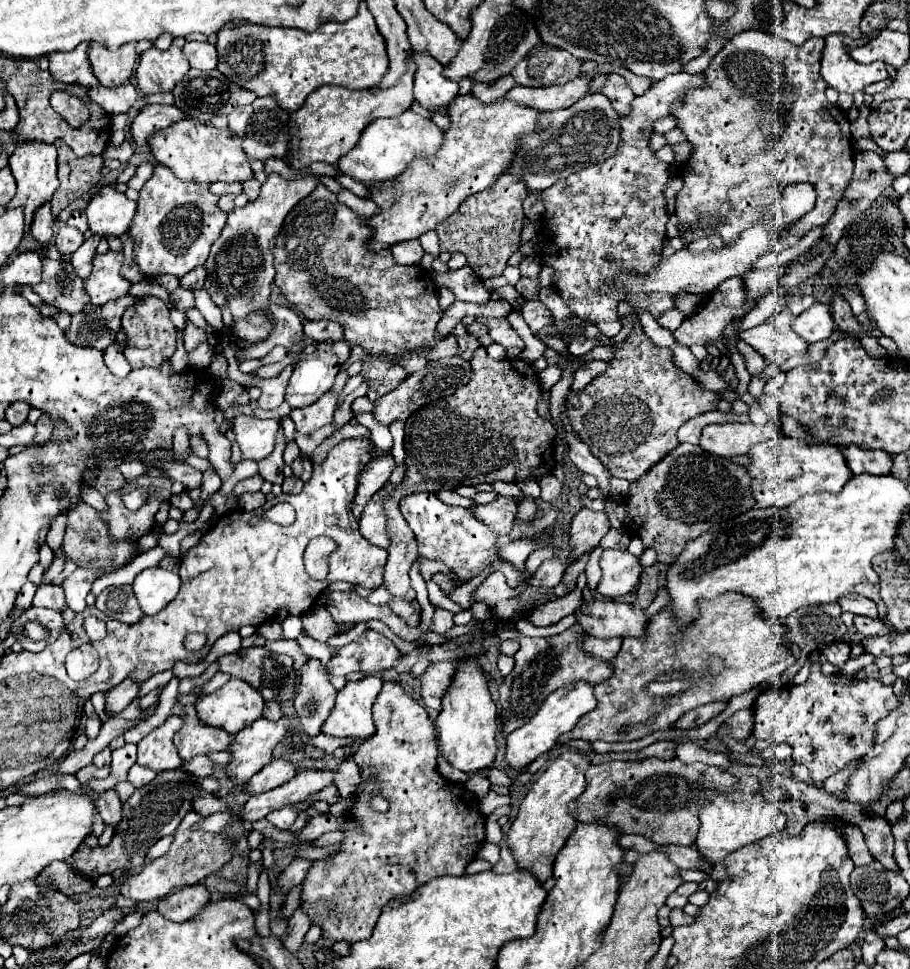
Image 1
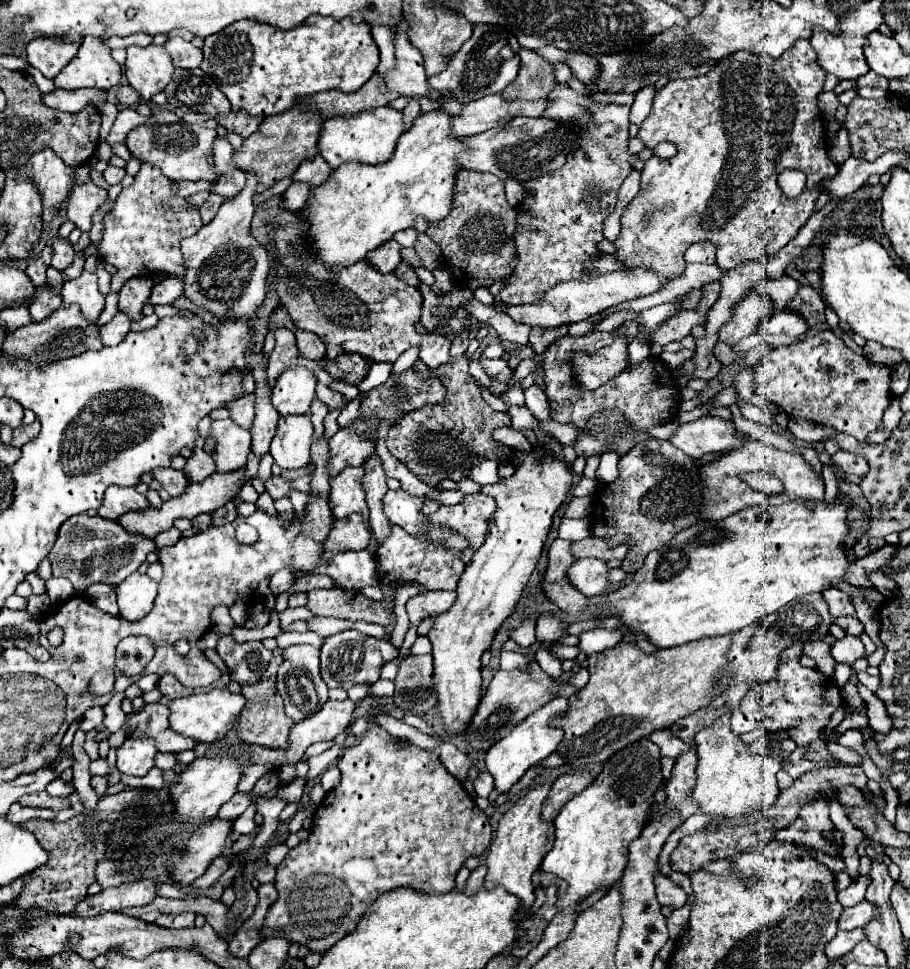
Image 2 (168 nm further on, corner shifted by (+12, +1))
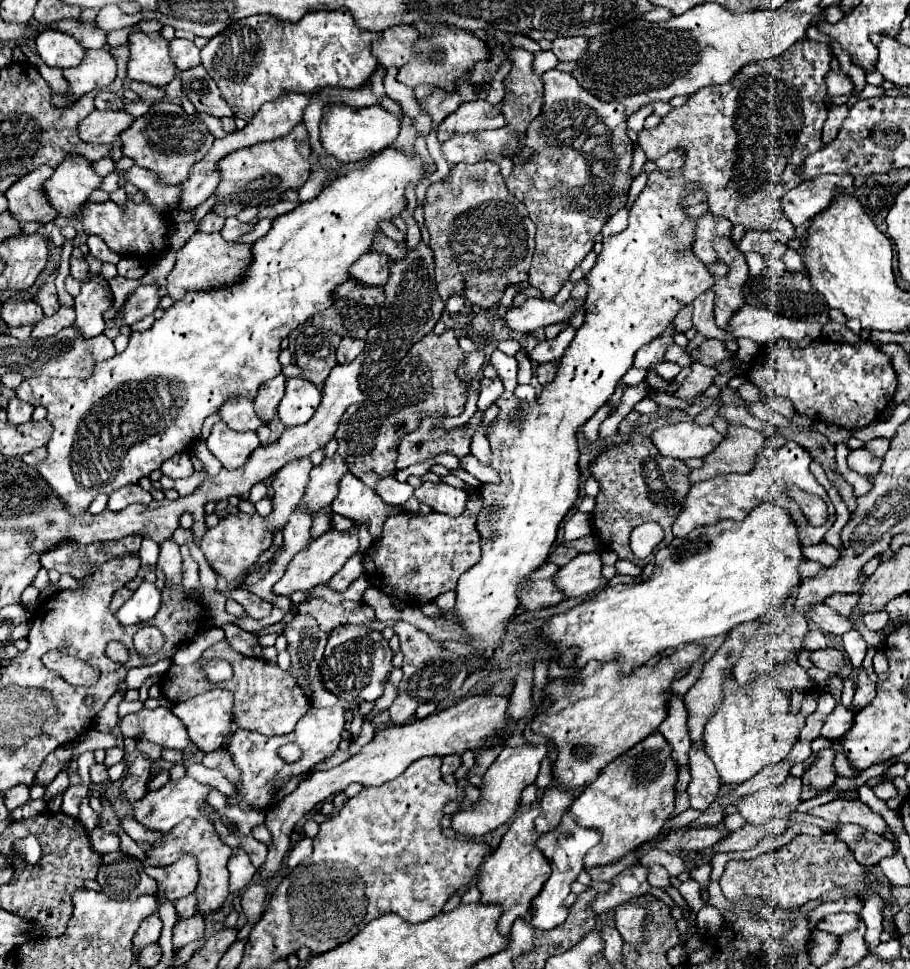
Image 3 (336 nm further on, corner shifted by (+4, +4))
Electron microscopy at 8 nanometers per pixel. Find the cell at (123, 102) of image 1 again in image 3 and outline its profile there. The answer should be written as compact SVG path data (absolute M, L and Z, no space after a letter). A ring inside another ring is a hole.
M131 82L129 86L135 94L139 94L139 98L147 104L153 104L153 102L159 102L165 98L165 90L163 88L153 88L151 84L145 84L145 82Z

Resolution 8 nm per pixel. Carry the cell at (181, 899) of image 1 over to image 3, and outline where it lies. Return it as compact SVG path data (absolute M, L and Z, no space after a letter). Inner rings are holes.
M201 914L193 916L193 918L177 920L177 924L173 926L173 946L175 946L175 950L183 948L187 942L203 938L203 928L205 928L205 922L203 922Z

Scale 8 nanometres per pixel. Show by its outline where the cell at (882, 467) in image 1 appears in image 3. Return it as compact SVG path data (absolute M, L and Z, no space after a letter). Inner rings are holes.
M859 448L859 450L851 450L849 468L859 474L877 474L881 468L881 460L875 458L869 450Z

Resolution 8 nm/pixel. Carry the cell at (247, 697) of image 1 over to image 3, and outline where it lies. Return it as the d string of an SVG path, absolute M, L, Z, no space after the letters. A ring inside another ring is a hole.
M211 690L199 696L193 696L185 702L179 702L173 706L173 714L185 724L189 738L195 746L199 746L199 750L203 752L213 752L217 748L221 748L231 732L233 732L233 708L235 708L235 698L233 692L227 690Z

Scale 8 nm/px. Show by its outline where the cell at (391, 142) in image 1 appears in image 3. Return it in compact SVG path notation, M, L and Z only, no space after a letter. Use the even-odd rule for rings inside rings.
M333 104L333 108L323 108L321 118L321 144L339 162L359 162L389 148L399 134L399 118L385 108L345 108L345 104Z

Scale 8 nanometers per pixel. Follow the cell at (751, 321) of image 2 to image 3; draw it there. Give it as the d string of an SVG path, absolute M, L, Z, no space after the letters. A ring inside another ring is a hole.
M717 240L717 254L719 262L727 262L731 266L729 274L723 278L715 278L713 292L715 292L715 322L719 328L727 328L731 316L743 308L743 286L749 278L747 262L741 252L733 246L731 240Z

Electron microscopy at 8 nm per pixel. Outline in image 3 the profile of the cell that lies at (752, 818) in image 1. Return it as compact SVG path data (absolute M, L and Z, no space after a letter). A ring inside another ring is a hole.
M757 678L749 692L741 692L735 680L729 680L729 692L725 692L725 704L715 712L713 720L705 726L705 752L713 760L721 784L737 786L765 766L781 762L797 742L797 736L805 724L805 716L809 716L817 708L815 696L805 696L803 700L803 714L789 716L789 698L779 694L775 680L771 678Z

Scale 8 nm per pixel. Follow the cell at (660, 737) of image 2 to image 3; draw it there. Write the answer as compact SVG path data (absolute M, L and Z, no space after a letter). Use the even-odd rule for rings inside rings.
M673 694L673 700L669 700L669 716L659 726L659 732L665 736L665 740L673 748L673 760L679 768L678 781L675 785L676 792L686 792L691 781L689 770L689 750L691 740L685 732L685 706L681 704L681 698Z

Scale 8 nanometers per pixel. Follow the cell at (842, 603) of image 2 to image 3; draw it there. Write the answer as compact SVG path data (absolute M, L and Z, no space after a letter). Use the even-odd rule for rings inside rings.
M833 594L829 596L829 600L825 600L827 606L831 606L833 610L837 610L843 616L849 616L853 612L853 608L859 602L859 594Z

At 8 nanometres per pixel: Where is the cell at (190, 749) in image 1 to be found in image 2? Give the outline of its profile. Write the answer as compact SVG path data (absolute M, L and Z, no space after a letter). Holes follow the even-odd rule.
M161 703L145 705L139 713L129 715L125 733L127 737L151 737L161 753L181 753L195 747L193 739L183 737L169 727L169 709Z

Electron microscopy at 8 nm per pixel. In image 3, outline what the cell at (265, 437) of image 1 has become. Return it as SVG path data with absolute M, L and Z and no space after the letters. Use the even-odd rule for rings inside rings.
M217 422L207 438L209 452L229 470L241 468L259 446L255 432L235 432L225 422Z

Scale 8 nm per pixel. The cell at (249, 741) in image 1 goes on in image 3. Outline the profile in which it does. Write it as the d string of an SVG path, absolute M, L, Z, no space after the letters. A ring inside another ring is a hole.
M183 776L181 780L169 780L163 788L151 790L141 800L135 802L135 818L137 818L137 822L145 824L147 828L159 830L159 832L173 830L185 818L209 818L213 822L213 826L215 826L218 834L228 835L227 826L223 824L219 814L215 810L205 810L203 808L207 804L207 794L211 790L213 790L213 786L201 784L195 778L191 778L191 776Z

